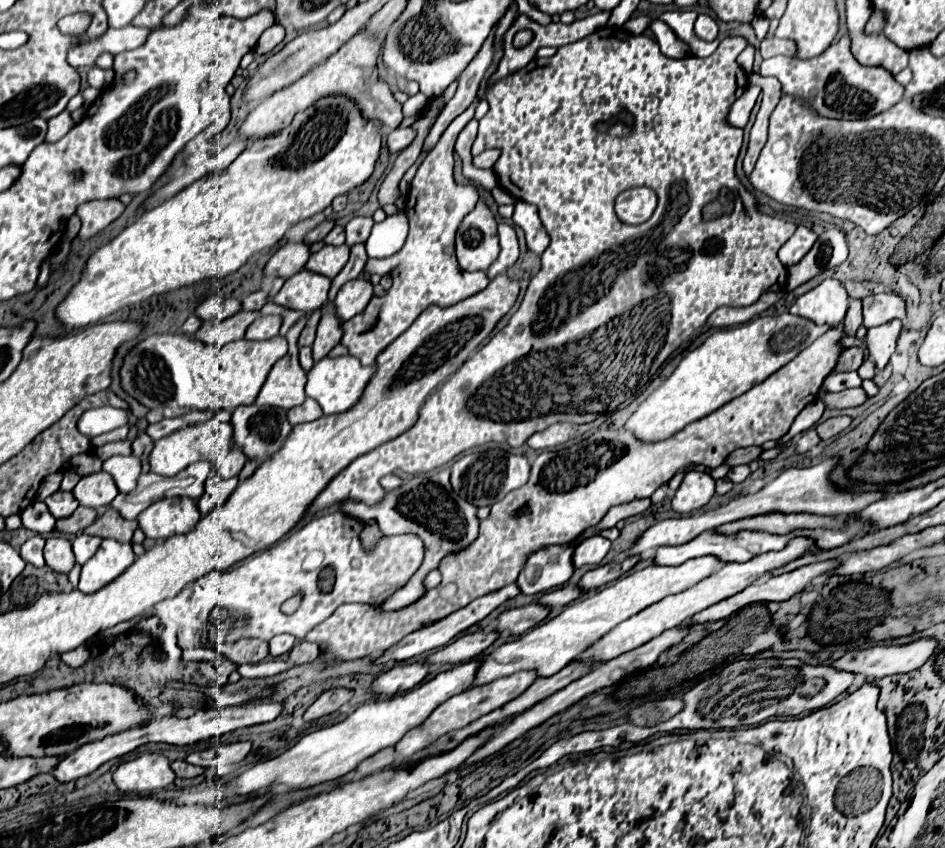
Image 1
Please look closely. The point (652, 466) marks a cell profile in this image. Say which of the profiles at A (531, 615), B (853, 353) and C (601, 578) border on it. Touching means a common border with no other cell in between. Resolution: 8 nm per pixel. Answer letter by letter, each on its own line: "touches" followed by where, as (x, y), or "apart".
A: apart
B: touches (836, 361)
C: apart

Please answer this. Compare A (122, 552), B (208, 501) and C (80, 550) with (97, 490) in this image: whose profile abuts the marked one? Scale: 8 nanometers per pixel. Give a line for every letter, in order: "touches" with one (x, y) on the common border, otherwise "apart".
A: apart
B: apart
C: apart

